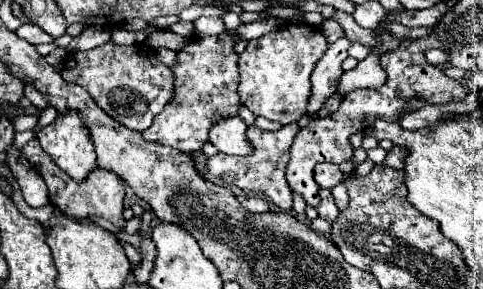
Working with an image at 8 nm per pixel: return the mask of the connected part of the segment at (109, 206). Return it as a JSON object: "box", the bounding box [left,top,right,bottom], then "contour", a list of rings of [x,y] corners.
{"box":[23,140,125,228],"contour":[[[31,140],[25,144],[23,148],[23,156],[33,164],[39,166],[41,176],[45,178],[45,184],[49,188],[49,198],[51,204],[55,204],[59,210],[63,210],[67,216],[71,218],[79,218],[79,214],[97,214],[107,218],[109,222],[113,222],[117,228],[125,226],[125,218],[123,218],[123,198],[125,198],[125,188],[121,184],[121,178],[117,178],[115,174],[109,174],[107,170],[93,170],[93,174],[89,174],[89,178],[85,178],[85,182],[81,186],[77,186],[77,182],[73,182],[67,174],[61,174],[61,170],[57,170],[55,162],[49,158],[49,154],[45,154],[39,146],[37,140]]]}

